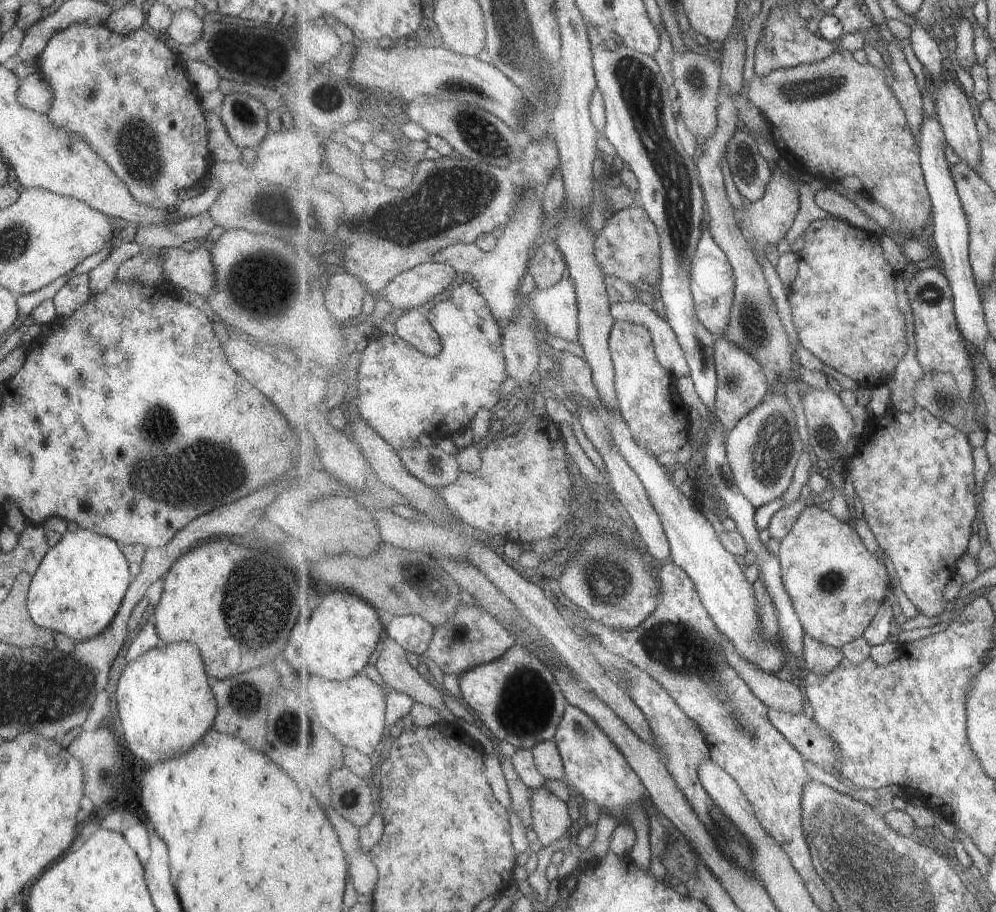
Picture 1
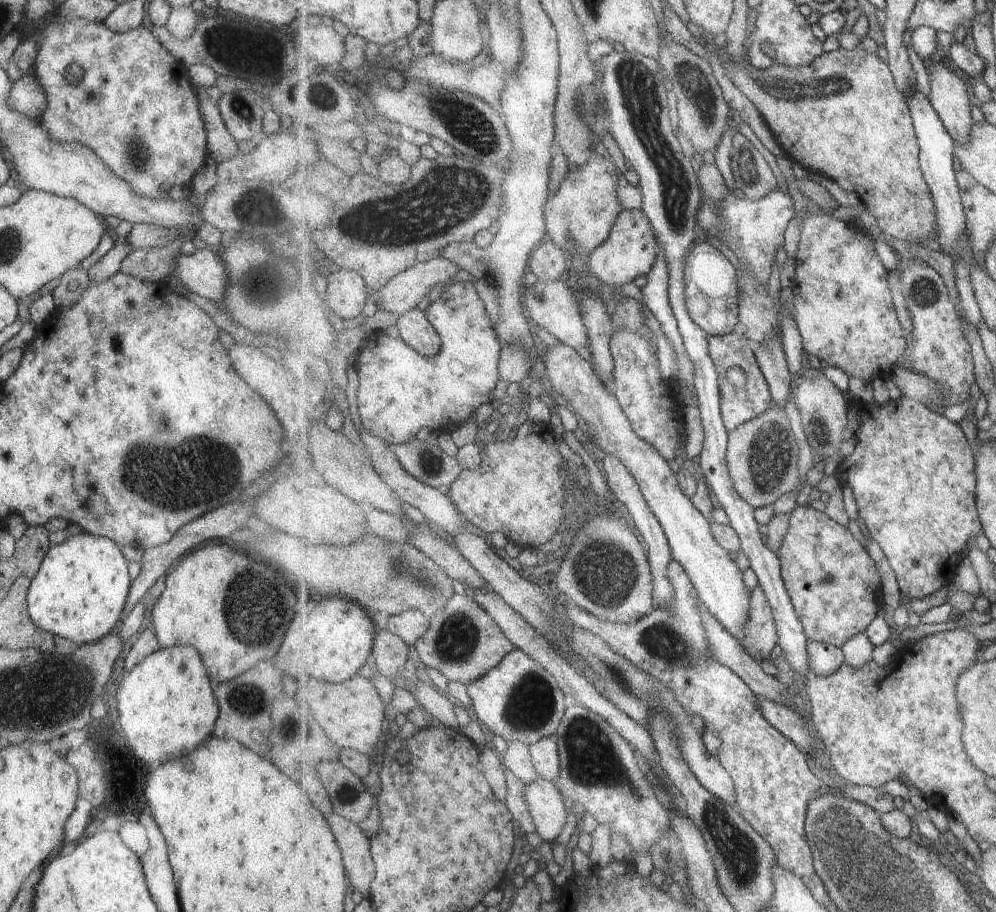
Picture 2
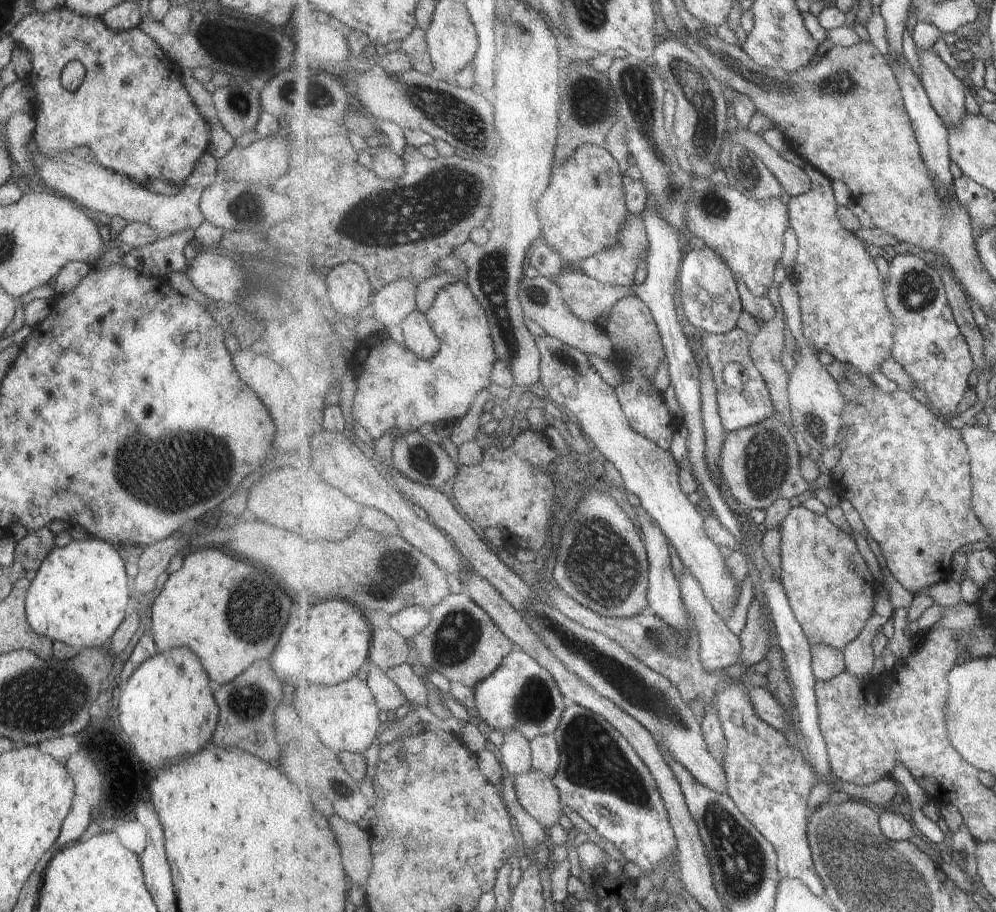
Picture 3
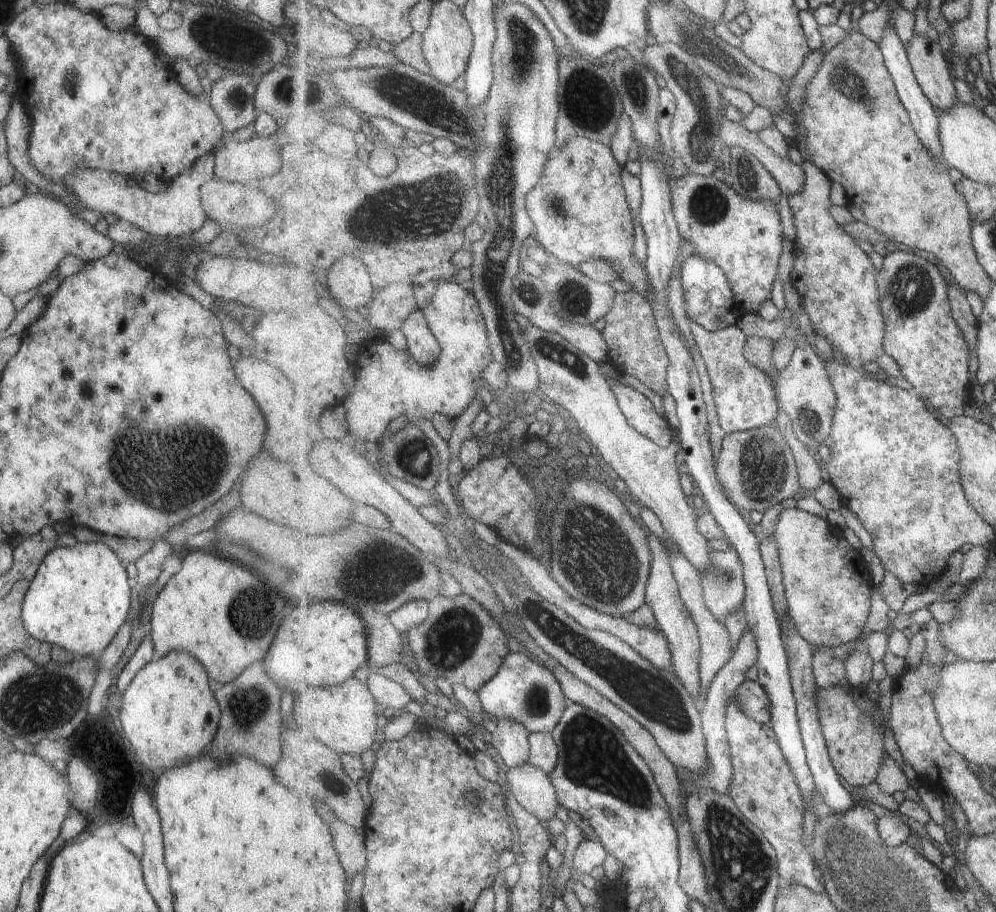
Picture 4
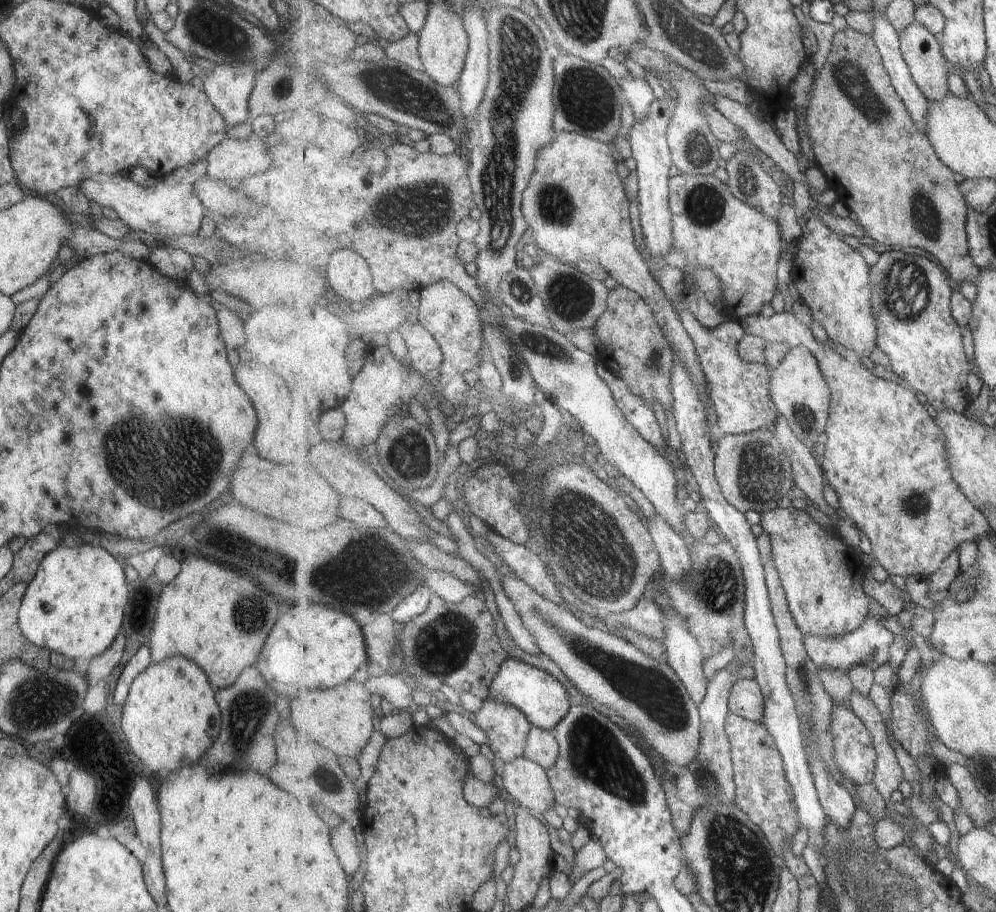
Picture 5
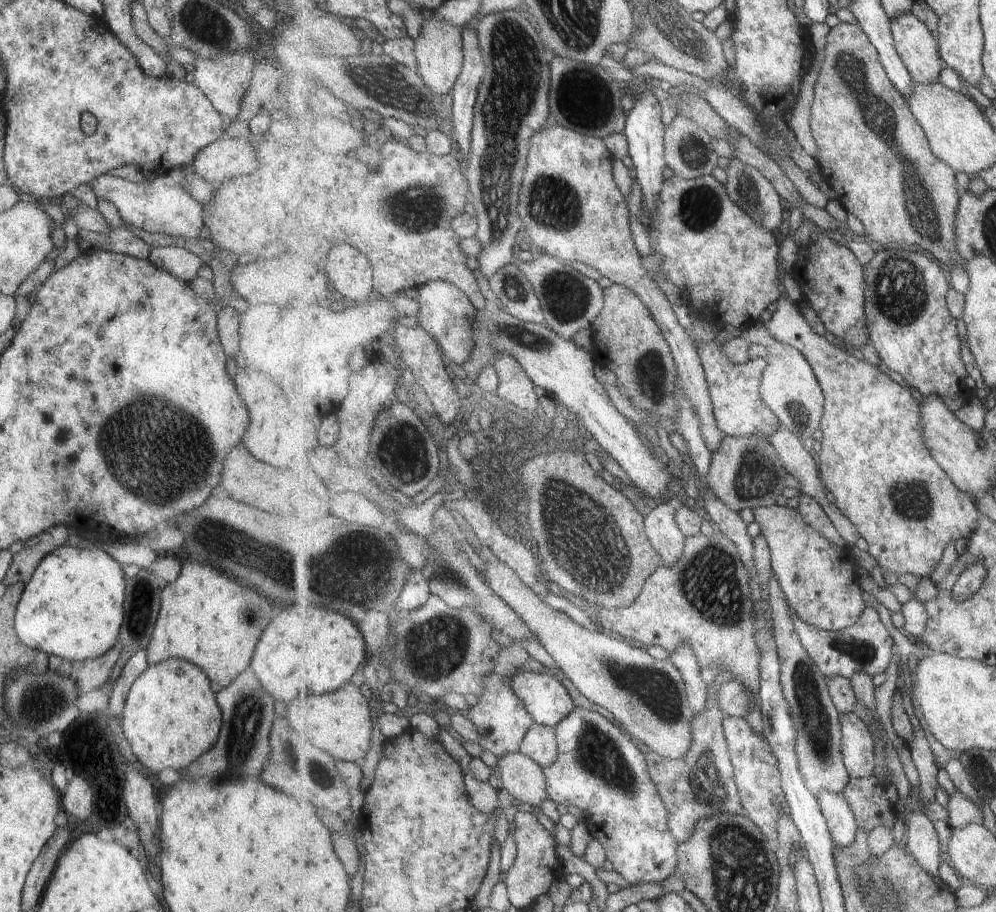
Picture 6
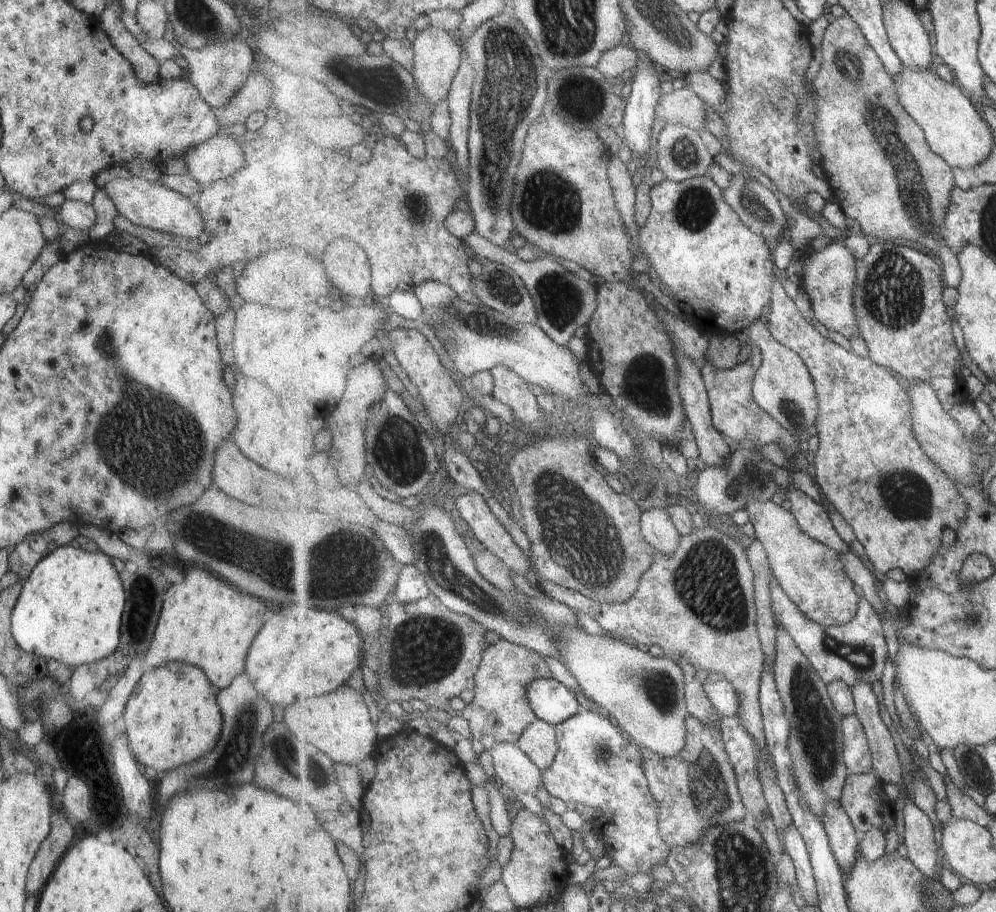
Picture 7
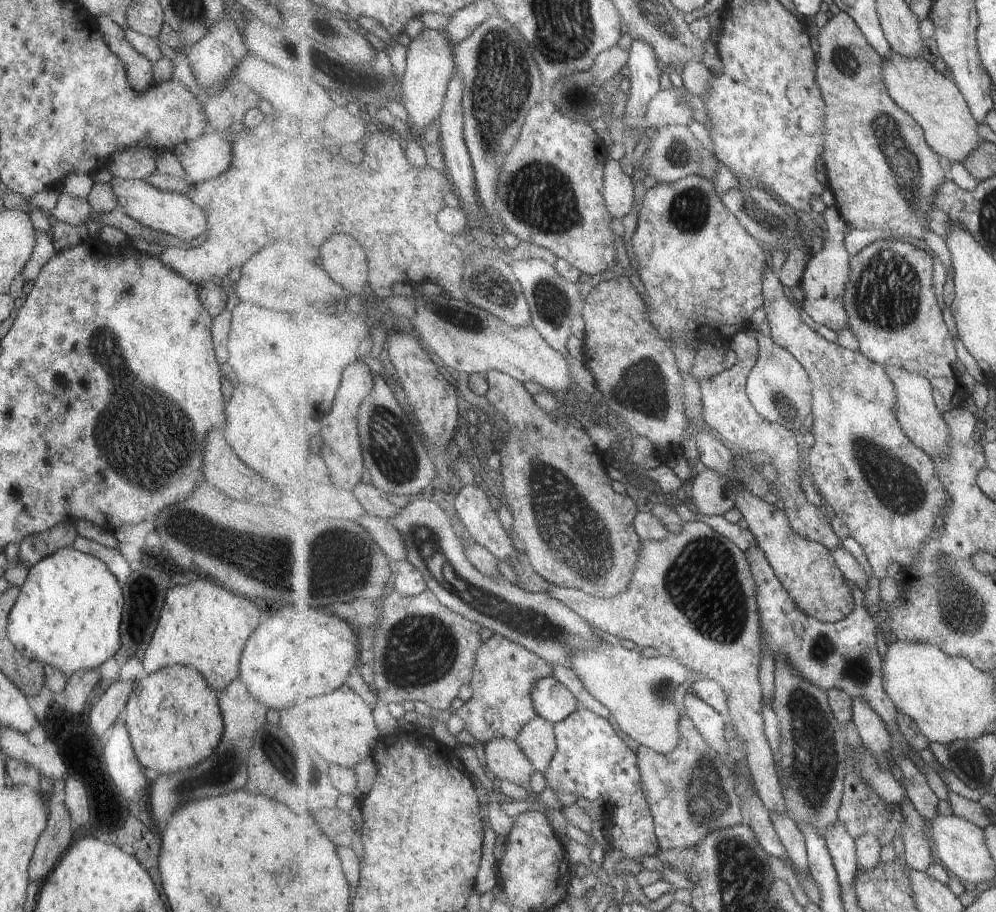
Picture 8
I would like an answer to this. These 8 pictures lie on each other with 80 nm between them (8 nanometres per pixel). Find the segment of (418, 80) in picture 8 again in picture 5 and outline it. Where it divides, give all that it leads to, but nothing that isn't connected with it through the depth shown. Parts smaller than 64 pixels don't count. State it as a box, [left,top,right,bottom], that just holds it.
[417,1,470,86]

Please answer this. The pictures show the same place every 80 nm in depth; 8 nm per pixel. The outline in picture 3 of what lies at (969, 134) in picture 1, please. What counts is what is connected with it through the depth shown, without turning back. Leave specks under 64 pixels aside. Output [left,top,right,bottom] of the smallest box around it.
[918,49,968,129]

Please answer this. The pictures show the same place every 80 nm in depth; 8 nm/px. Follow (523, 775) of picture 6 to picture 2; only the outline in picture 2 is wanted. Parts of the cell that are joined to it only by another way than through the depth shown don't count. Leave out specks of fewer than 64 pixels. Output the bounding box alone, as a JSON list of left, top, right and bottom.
[525,776,567,849]

